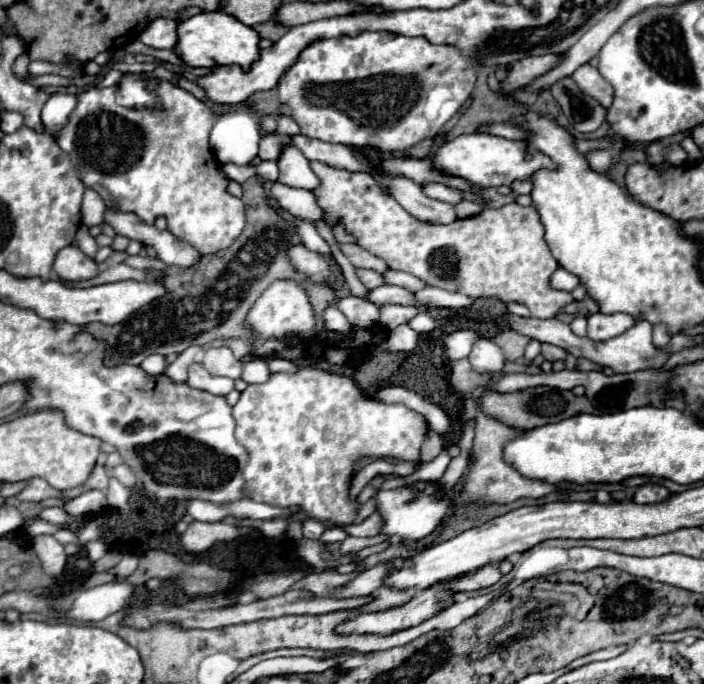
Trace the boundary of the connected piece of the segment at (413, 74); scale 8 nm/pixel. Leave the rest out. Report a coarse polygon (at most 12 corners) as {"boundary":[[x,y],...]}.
{"boundary":[[424,37],[308,43],[280,79],[302,135],[434,137],[476,61]]}

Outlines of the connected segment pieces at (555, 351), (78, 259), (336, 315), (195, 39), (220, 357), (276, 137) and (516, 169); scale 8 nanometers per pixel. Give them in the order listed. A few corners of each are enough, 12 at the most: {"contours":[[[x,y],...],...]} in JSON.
{"contours":[[[542,343],[542,355],[548,361],[564,359],[566,351]],[[76,245],[58,251],[52,269],[62,281],[92,279],[96,263]],[[340,309],[324,311],[324,325],[332,331],[350,333],[354,327]],[[214,11],[178,21],[174,53],[188,67],[258,57],[258,33]],[[228,347],[208,349],[202,365],[212,375],[240,379],[242,361]],[[266,133],[260,141],[258,157],[278,161],[292,145],[290,135]],[[460,135],[432,163],[480,187],[556,171],[528,141]]]}

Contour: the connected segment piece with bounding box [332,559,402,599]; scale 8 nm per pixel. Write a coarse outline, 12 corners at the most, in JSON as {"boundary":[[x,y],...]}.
{"boundary":[[402,559],[362,571],[332,591],[334,599],[366,597],[380,587],[384,573]]}

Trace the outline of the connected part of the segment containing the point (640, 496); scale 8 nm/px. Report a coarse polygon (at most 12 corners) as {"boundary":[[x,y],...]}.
{"boundary":[[642,485],[634,493],[636,503],[662,503],[670,491],[662,485]]}

